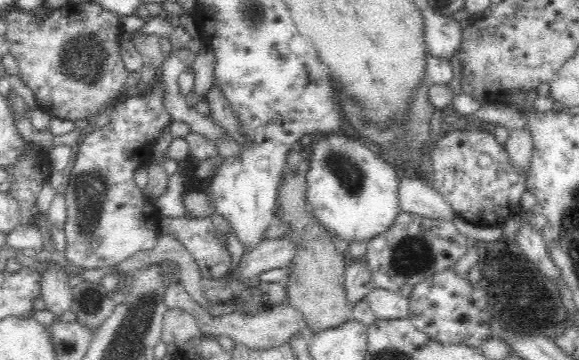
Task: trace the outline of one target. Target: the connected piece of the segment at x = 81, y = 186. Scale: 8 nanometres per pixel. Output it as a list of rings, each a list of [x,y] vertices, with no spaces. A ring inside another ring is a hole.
[[[158,78],[152,88],[150,88],[143,95],[135,96],[131,93],[122,95],[113,103],[113,108],[109,110],[109,113],[111,115],[111,121],[109,124],[103,126],[102,128],[97,128],[93,131],[93,133],[89,133],[89,135],[84,135],[83,139],[81,139],[78,143],[78,152],[75,155],[75,161],[68,180],[69,185],[67,185],[67,193],[65,193],[67,220],[64,226],[66,247],[63,253],[69,265],[85,269],[116,266],[140,252],[151,252],[158,241],[157,229],[155,229],[153,221],[151,221],[151,225],[147,225],[147,219],[149,219],[150,214],[149,205],[151,202],[149,197],[146,196],[144,190],[139,189],[136,185],[134,181],[134,174],[139,167],[148,165],[152,161],[152,147],[156,143],[157,137],[161,135],[163,127],[167,127],[167,125],[170,125],[172,122],[169,112],[167,112],[167,110],[165,110],[165,106],[163,106],[163,87],[160,85],[160,78]]]

